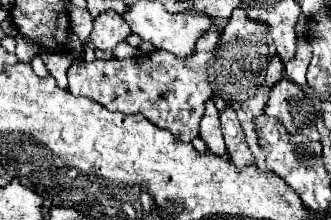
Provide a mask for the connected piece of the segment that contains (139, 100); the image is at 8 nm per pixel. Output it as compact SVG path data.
M211 25L195 45L191 57L179 59L167 51L141 53L129 59L95 59L91 63L73 63L69 67L69 91L93 99L119 113L141 113L153 125L171 131L179 141L193 141L199 135L199 121L203 117L203 105L211 99L213 91L207 81L207 61L219 41L219 31Z

